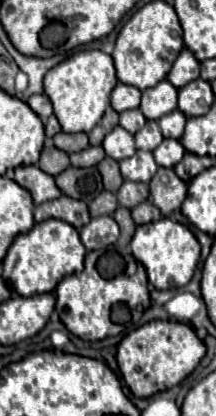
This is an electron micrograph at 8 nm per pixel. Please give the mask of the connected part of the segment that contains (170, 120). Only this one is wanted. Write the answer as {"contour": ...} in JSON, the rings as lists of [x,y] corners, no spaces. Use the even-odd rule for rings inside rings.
{"contour":[[[173,110],[169,114],[165,114],[161,120],[159,120],[159,128],[163,132],[165,138],[175,138],[179,140],[183,136],[183,130],[185,130],[185,114],[181,110]]]}

